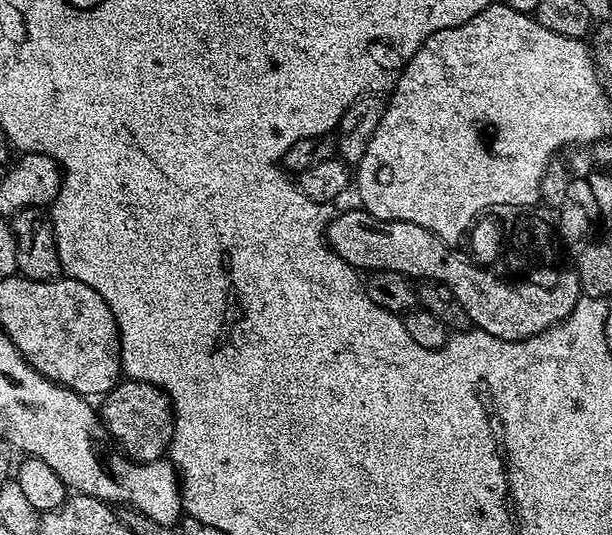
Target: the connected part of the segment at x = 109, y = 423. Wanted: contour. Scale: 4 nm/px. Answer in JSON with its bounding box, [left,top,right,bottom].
[100,379,174,464]

